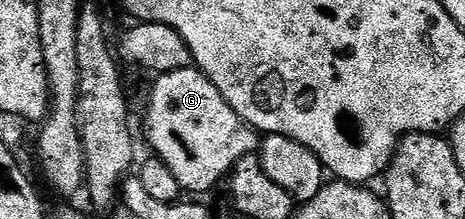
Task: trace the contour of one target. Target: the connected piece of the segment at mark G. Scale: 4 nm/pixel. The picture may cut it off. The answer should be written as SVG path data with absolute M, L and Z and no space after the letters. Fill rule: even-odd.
M198 67L160 73L154 81L155 86L147 97L147 114L143 117L143 125L147 128L147 141L151 144L150 152L164 161L183 191L188 194L207 193L222 177L224 180L230 174L242 157L250 153L258 154L260 134L239 118L237 111L229 107L221 91L217 91L215 84Z

